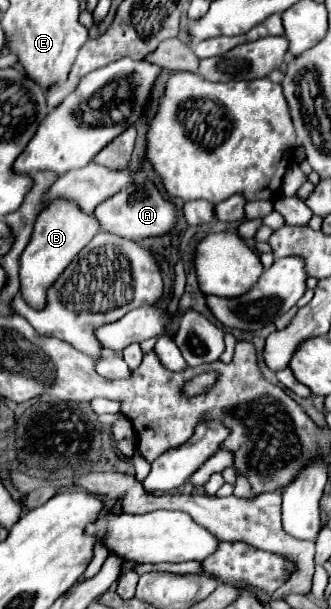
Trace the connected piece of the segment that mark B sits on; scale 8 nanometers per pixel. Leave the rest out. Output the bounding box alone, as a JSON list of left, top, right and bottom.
[20,197,98,307]

